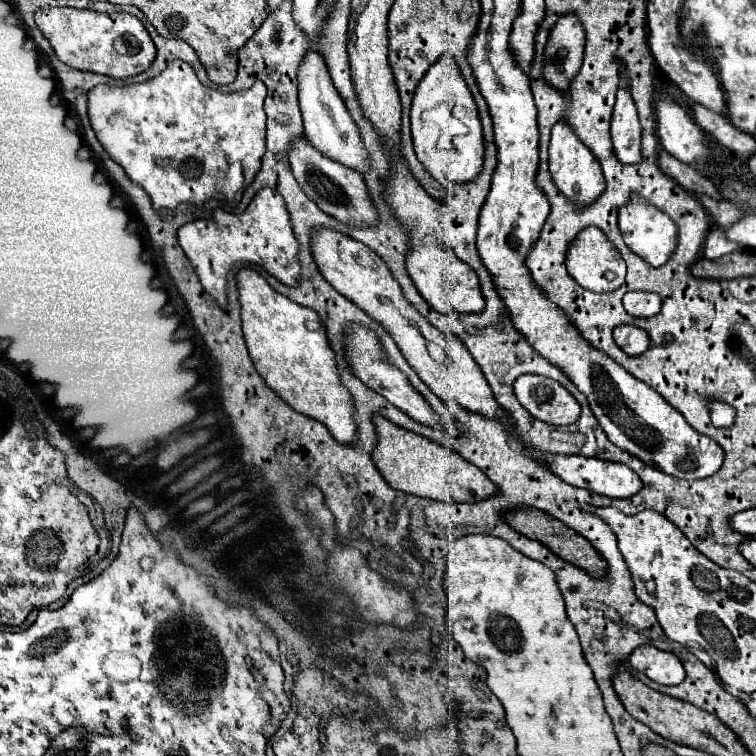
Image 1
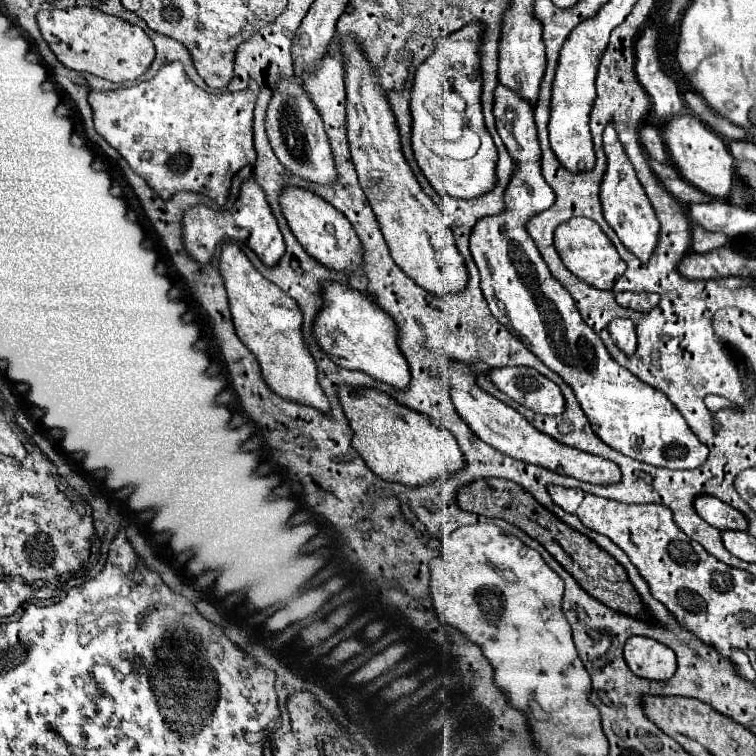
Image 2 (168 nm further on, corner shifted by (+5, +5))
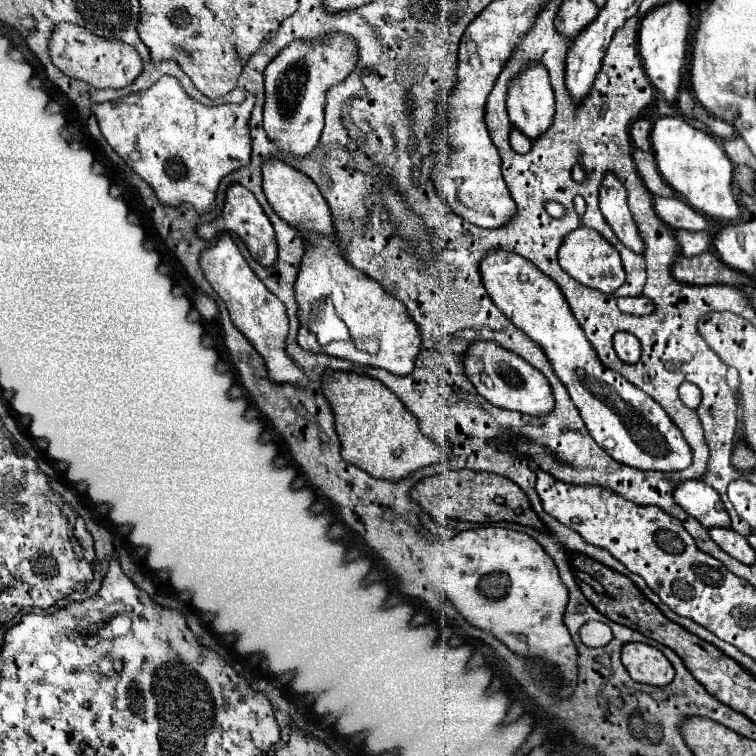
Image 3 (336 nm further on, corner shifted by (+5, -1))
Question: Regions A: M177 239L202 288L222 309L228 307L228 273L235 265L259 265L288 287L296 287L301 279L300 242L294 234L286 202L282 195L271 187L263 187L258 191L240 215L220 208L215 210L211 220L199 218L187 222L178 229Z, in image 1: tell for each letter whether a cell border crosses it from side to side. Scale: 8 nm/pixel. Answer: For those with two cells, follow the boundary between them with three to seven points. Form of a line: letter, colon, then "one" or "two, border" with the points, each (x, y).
A: one

